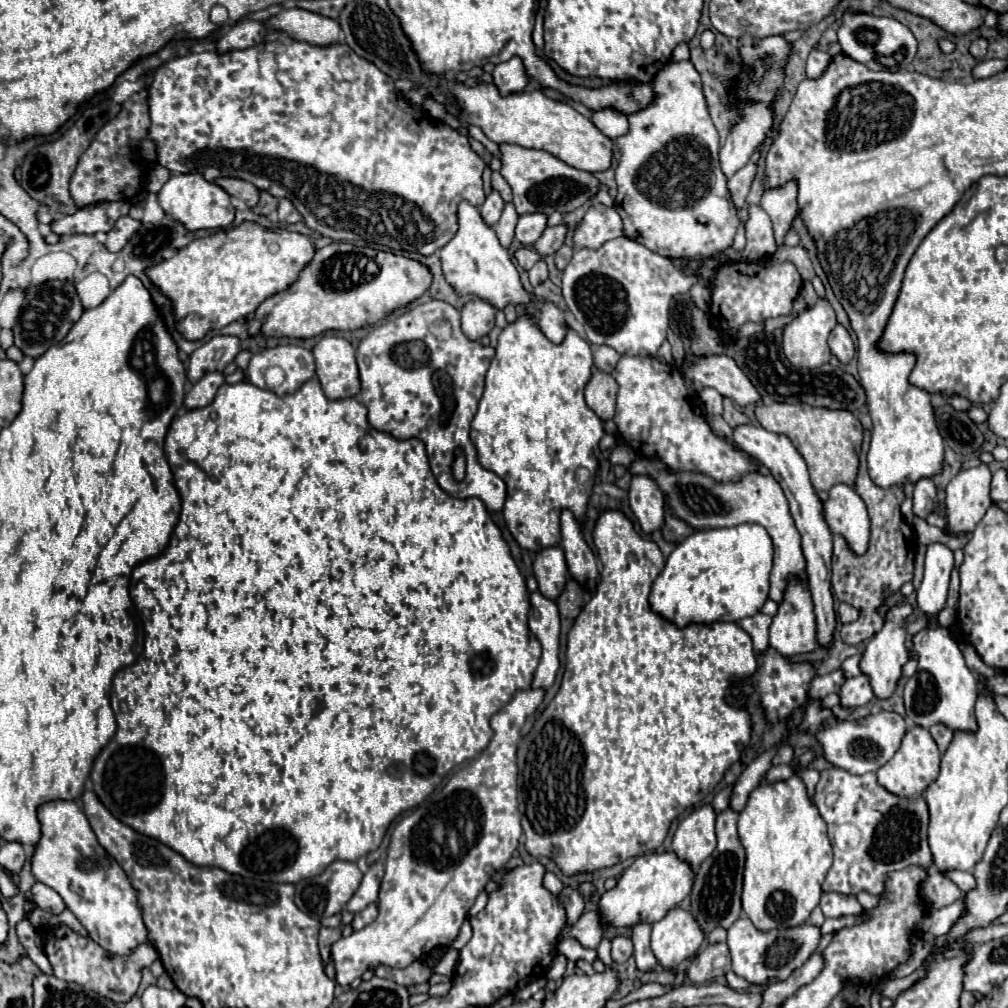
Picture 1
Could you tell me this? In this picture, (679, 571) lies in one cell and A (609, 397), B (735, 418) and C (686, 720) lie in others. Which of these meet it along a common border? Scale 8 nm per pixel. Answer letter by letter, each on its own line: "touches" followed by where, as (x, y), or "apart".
A: apart
B: apart
C: touches (670, 620)

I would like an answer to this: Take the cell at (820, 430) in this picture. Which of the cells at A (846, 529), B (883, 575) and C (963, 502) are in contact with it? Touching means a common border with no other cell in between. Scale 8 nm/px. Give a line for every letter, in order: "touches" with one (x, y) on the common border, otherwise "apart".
A: touches (836, 484)
B: touches (858, 457)
C: apart

